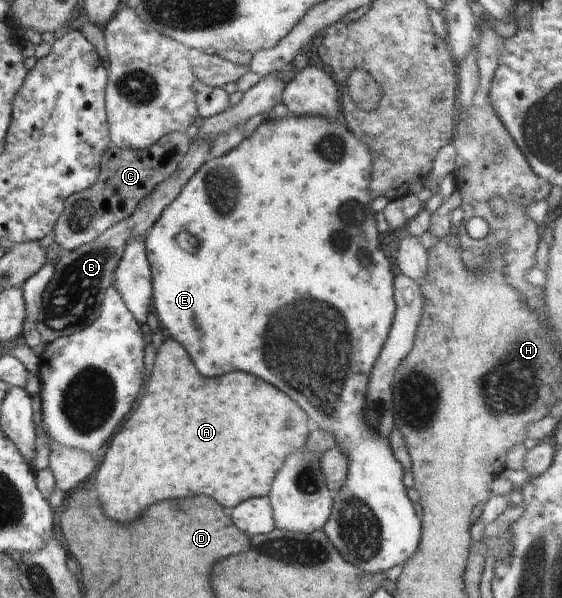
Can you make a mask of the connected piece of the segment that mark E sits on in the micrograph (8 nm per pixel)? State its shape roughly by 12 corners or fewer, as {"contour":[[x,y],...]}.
{"contour":[[267,119],[145,235],[205,377],[287,393],[348,460],[362,572],[422,525],[370,374],[393,321],[372,155]]}

